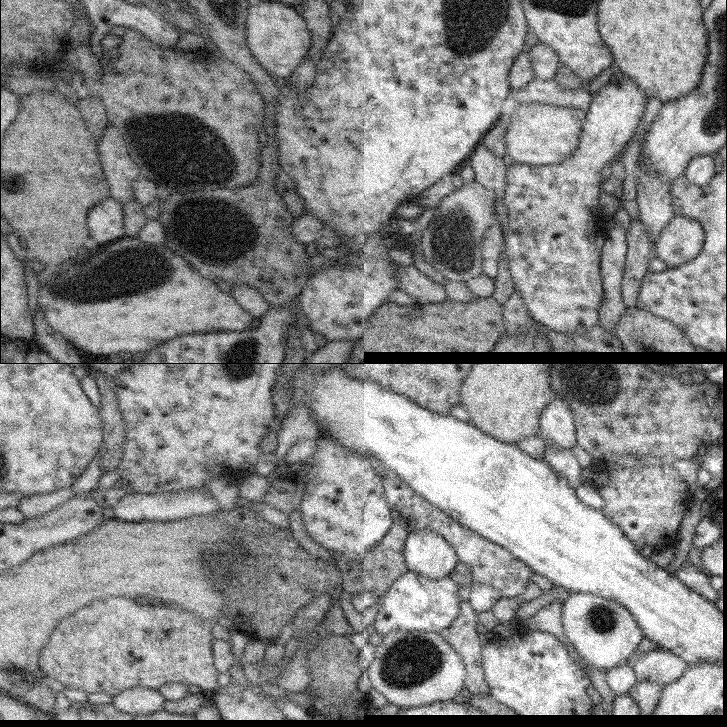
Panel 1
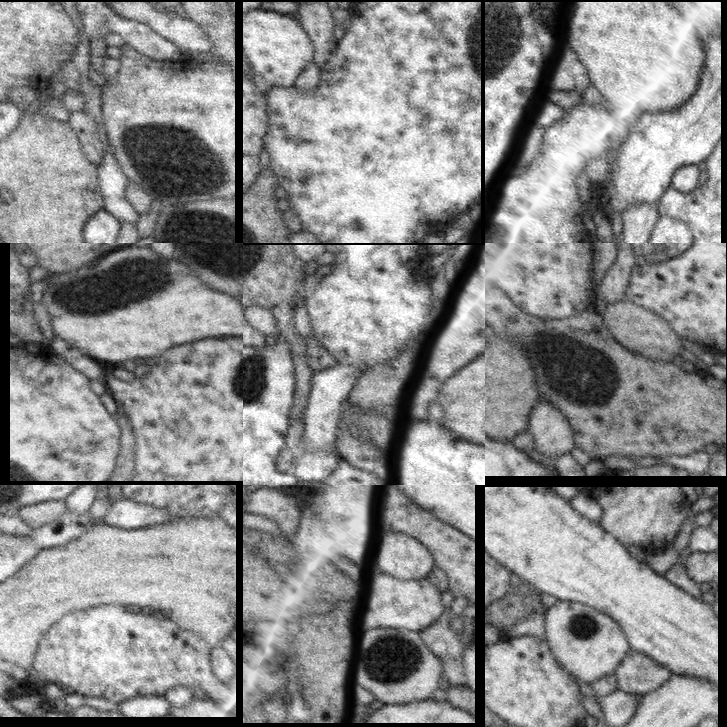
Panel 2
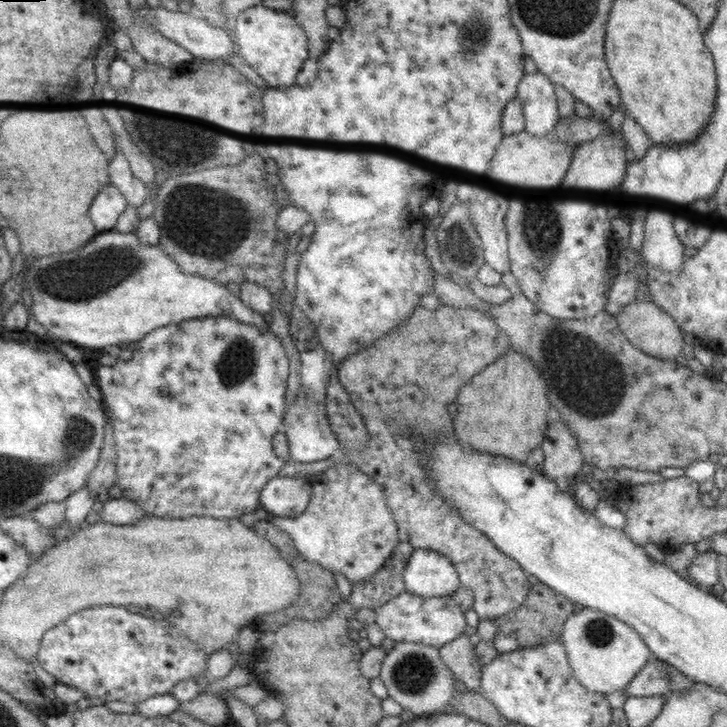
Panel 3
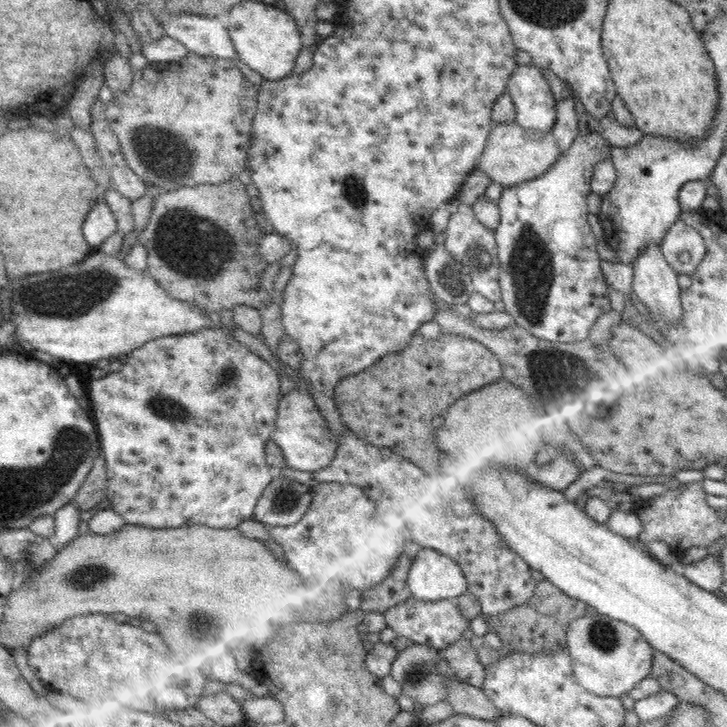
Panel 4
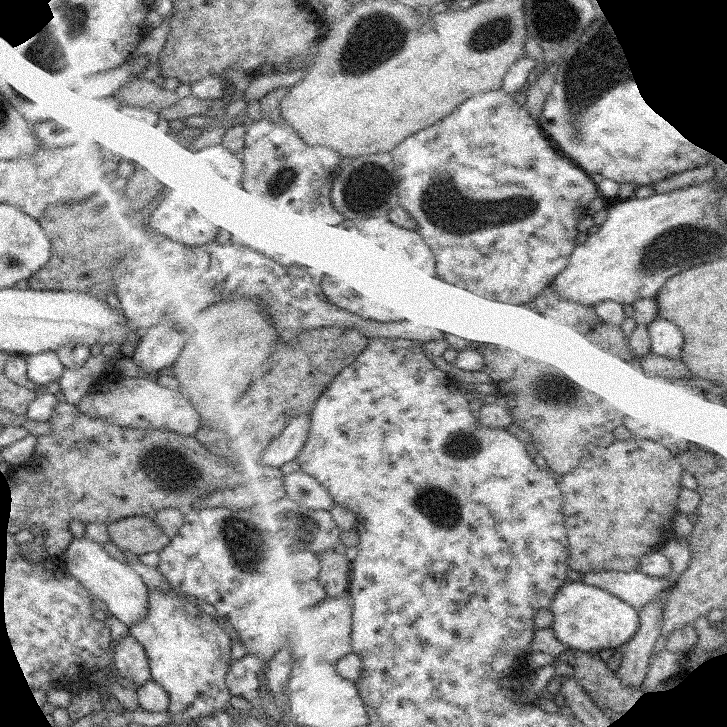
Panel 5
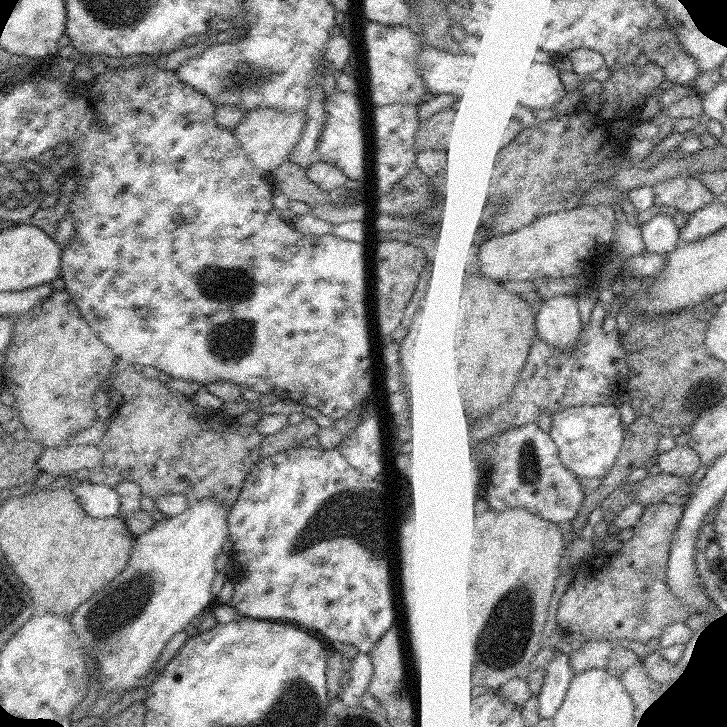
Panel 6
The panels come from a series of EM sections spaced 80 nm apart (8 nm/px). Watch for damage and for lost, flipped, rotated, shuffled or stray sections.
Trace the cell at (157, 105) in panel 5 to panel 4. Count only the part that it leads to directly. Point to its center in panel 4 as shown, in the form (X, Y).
(468, 700)

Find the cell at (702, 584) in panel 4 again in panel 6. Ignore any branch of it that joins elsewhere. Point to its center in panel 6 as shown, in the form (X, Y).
(714, 217)

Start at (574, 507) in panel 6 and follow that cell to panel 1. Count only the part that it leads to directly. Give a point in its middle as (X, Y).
(348, 507)

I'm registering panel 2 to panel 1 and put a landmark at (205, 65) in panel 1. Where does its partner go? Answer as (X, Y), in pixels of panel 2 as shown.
(200, 76)

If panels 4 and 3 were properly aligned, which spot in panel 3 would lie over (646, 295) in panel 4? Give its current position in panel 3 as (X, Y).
(656, 268)

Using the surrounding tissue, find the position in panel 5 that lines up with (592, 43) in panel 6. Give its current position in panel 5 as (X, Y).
(17, 565)

